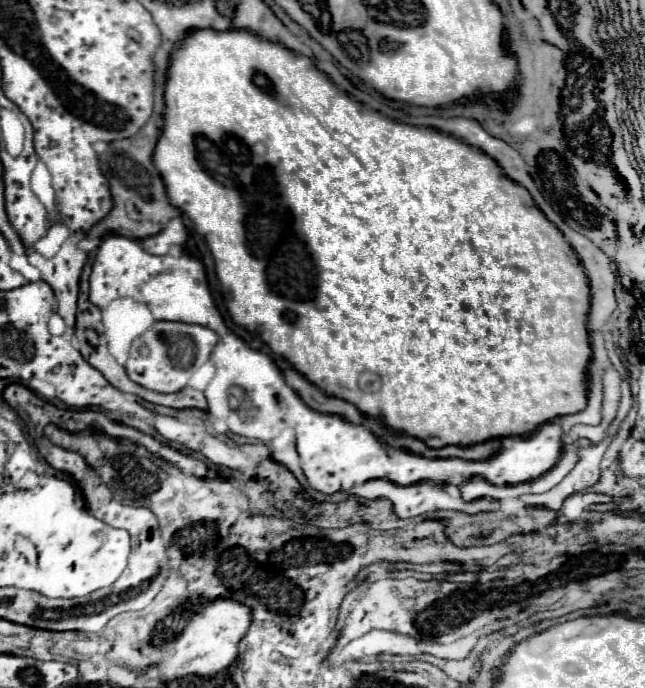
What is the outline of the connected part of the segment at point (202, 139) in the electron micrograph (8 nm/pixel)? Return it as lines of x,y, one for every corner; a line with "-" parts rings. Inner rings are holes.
191,29
175,47
173,55
171,55
171,65
169,65
169,81
165,85
165,111
163,111
163,129
159,135
159,145
155,147
155,167
159,169
165,189
167,189
167,197
171,201
171,205
179,207
195,225
195,231
199,235
205,235
205,241
213,253
215,259
215,271
217,271
217,279
221,283
221,291
227,303
227,309
233,317
233,321
241,327
245,327
247,331
259,335
273,353
283,355
299,373
303,373
313,385
317,385
319,389
323,389
327,395
333,397
341,397
349,403
353,403
359,411
373,415
373,417
381,417
385,421
385,425
389,429
393,429
395,433
407,433
413,435
421,441
425,441
429,447
437,449
437,447
445,447
445,445
475,445
475,443
483,443
487,439
493,437
507,437
507,425
533,425
533,429
523,429
523,435
535,431
539,425
551,421
553,417
559,415
569,415
569,413
577,413
579,409
583,409
583,405
587,405
587,363
591,357
591,345
589,345
589,333
585,329
587,323
587,313
589,313
589,301
591,301
591,289
587,283
587,275
585,269
577,257
577,253
571,249
571,245
565,241
563,233
559,233
559,229
543,215
543,211
535,205
531,193
521,187
519,183
511,181
503,169
499,169
499,163
491,157
487,157
481,149
475,149
473,145
463,143
461,139
455,139
443,131
431,129
431,127
415,127
415,125
407,125
407,123
397,123
389,117
385,117
383,113
361,105
357,99
353,99
351,95
347,95
343,89
339,89
327,73
319,71
313,63
311,57
299,55
287,47
283,47
281,43
273,43
267,39
259,39
259,35
253,35
251,31
245,29
227,29
227,31
215,31
215,29
-
415,167
425,167
419,169
417,173
417,185
413,179
-
427,189
435,189
437,195
433,197
425,197
419,195
-
363,375
371,375
371,379
379,379
379,389
377,391
369,391
367,387
361,385

